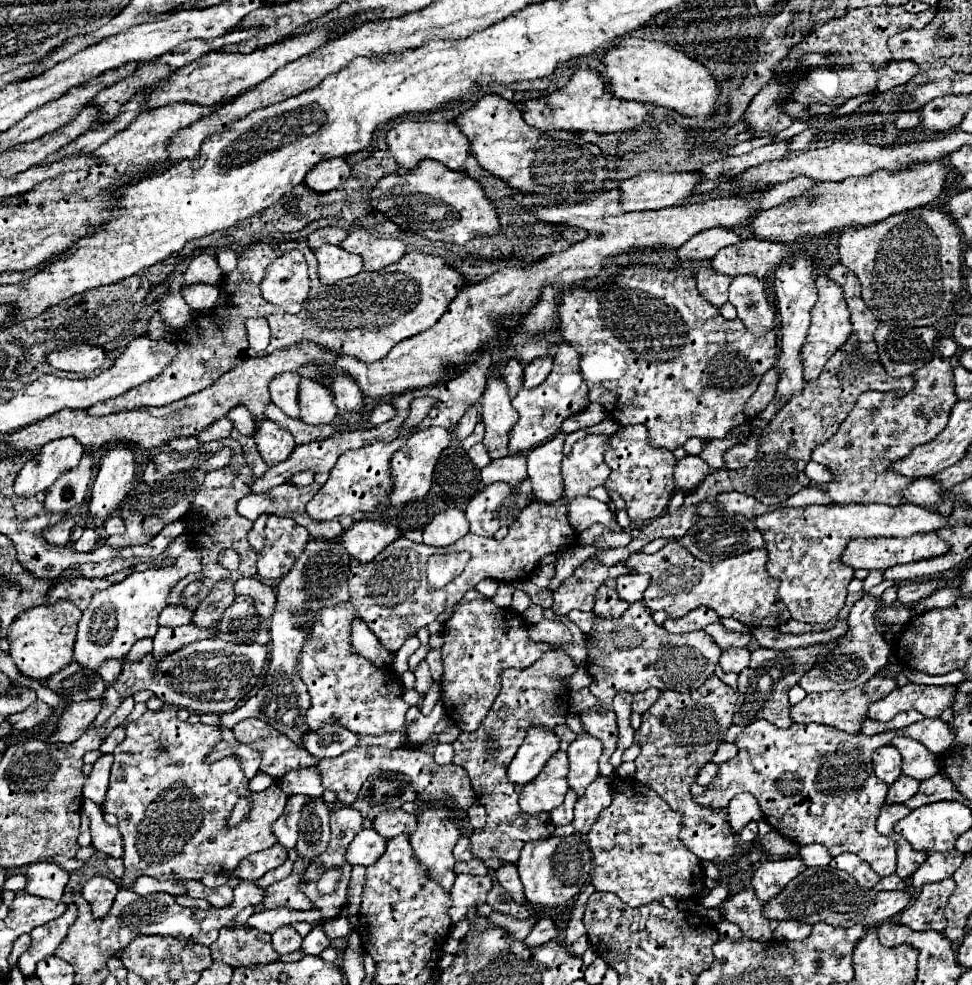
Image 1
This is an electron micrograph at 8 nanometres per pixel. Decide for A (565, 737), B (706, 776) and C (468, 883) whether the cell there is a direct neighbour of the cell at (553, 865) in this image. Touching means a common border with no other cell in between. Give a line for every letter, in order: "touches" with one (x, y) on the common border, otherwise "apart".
A: apart
B: apart
C: apart

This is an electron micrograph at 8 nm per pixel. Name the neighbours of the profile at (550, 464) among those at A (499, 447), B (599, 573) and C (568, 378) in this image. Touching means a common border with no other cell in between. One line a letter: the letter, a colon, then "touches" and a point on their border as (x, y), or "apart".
A: apart
B: apart
C: touches (544, 442)

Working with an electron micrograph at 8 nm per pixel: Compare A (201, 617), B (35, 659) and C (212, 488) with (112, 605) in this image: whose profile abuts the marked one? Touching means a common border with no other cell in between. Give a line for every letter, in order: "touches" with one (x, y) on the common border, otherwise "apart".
A: apart
B: touches (76, 635)
C: touches (187, 574)

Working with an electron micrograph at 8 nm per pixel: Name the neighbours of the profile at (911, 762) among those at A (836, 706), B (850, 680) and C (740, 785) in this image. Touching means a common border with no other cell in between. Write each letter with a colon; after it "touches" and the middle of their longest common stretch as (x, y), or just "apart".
A: apart
B: apart
C: touches (917, 741)

